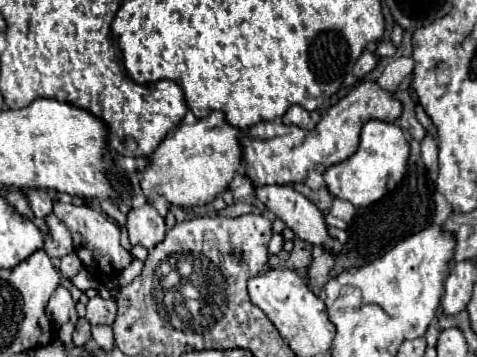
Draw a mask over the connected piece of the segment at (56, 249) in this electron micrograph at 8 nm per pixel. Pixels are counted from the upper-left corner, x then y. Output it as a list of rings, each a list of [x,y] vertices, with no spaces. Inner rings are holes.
[[[49,214],[45,218],[45,222],[49,226],[49,236],[45,236],[47,254],[51,258],[61,258],[61,256],[73,252],[73,240],[71,240],[69,228],[55,214]]]

